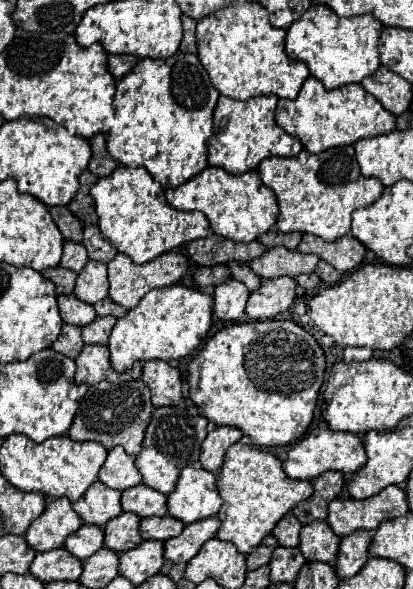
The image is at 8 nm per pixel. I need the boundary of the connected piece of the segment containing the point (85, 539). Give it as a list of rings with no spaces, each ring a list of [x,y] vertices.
[[[83,524],[73,536],[67,538],[67,544],[65,548],[77,556],[79,560],[85,560],[89,558],[95,550],[103,548],[103,528],[101,526],[89,526],[89,524]]]

